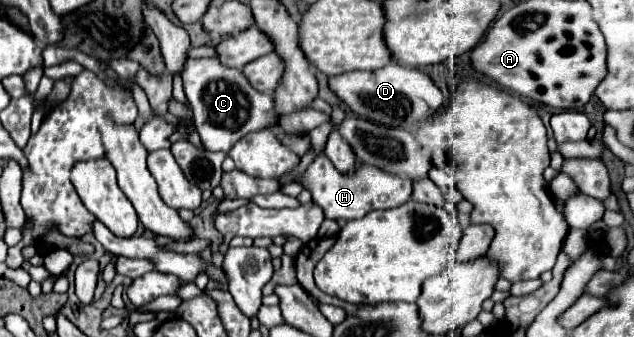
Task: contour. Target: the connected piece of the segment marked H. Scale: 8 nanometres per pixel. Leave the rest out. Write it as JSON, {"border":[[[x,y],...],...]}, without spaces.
{"border":[[[325,153],[317,155],[317,159],[309,165],[309,169],[299,177],[305,185],[305,189],[311,191],[313,203],[317,203],[327,219],[333,221],[353,221],[369,211],[375,209],[393,209],[411,199],[413,185],[407,179],[401,179],[397,175],[381,173],[381,169],[373,169],[371,165],[359,165],[359,171],[345,177],[343,173],[337,173],[333,169],[333,163],[325,157]]]}

